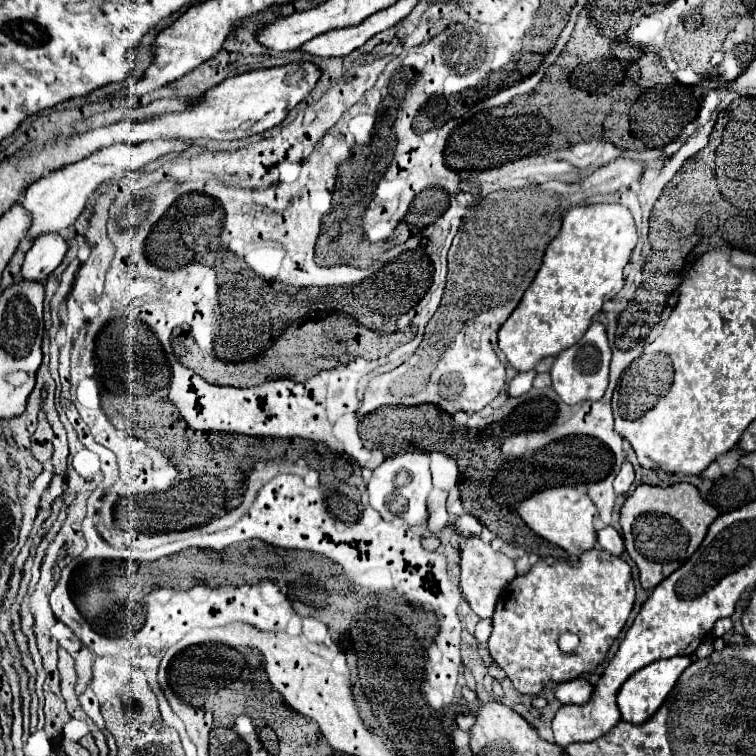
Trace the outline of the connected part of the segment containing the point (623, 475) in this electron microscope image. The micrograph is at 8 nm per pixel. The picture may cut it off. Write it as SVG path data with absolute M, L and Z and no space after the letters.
M623 462L623 468L621 468L621 472L617 474L617 478L613 482L615 494L617 496L627 494L629 488L631 488L631 484L633 484L633 466L631 466L631 462Z

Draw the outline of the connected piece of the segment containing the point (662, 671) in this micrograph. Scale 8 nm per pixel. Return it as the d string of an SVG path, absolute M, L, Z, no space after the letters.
M677 656L677 658L669 658L669 660L657 660L641 670L637 670L633 676L627 678L627 682L621 686L619 694L617 694L617 706L621 710L621 718L629 724L643 724L645 720L649 720L665 702L665 698L669 696L669 692L673 690L673 686L677 684L679 676L683 674L683 670L691 664L693 660L689 656Z

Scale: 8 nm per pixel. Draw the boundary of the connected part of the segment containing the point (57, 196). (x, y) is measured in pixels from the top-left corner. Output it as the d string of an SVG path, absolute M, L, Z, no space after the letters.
M151 140L151 142L141 142L135 146L113 144L113 146L101 148L99 152L89 154L87 158L75 164L67 164L65 168L57 168L41 176L25 190L25 200L23 200L23 206L35 216L35 224L31 228L31 240L47 232L63 232L65 228L73 226L73 222L85 210L89 196L93 196L93 192L101 184L129 172L143 172L147 164L159 160L161 156L171 154L171 152L183 152L183 150L189 150L191 146L195 146L193 140Z

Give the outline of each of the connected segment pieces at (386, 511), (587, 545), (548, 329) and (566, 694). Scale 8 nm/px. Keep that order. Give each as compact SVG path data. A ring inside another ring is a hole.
M413 450L405 454L397 454L387 458L379 468L373 470L373 476L367 484L369 492L369 504L381 512L383 520L393 522L395 518L401 518L407 526L419 526L429 520L427 510L427 496L433 490L431 470L429 470L429 456L423 452Z
M584 484L573 486L559 485L557 488L547 488L527 500L523 500L517 508L519 516L527 522L527 526L539 534L541 538L561 546L569 554L579 556L585 550L591 550L597 544L595 518L599 516L597 506L591 502Z
M621 204L571 208L559 236L547 246L543 264L523 300L499 328L499 348L517 372L527 372L547 356L575 344L591 318L623 288L623 268L637 244L631 212Z
M575 678L575 680L559 684L555 690L555 696L563 704L587 704L593 696L593 690L595 688L591 682L587 682L583 678Z

